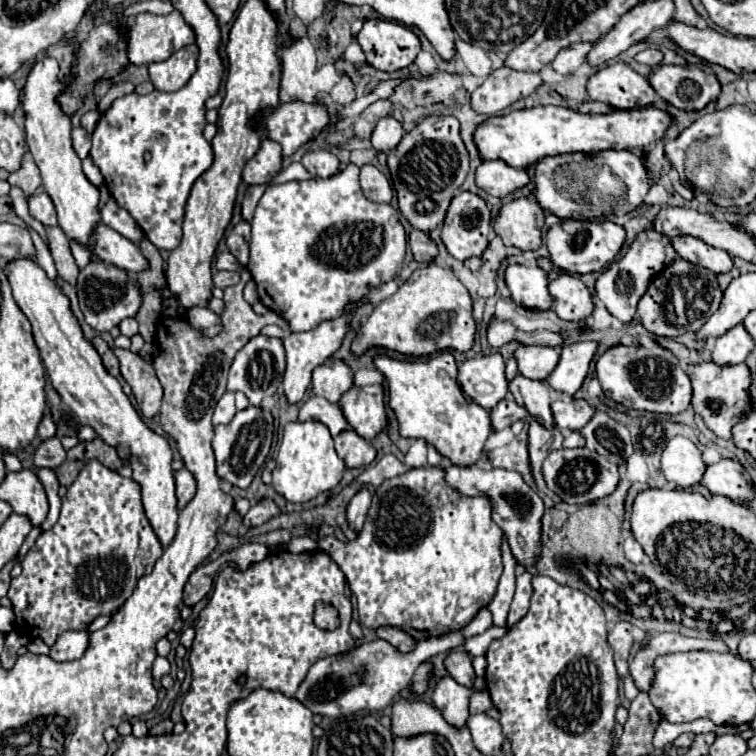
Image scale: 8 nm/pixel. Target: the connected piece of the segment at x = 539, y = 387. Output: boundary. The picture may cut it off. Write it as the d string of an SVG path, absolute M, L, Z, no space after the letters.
M519 372L515 374L515 378L509 382L509 392L515 396L515 402L525 406L533 418L537 418L541 424L553 428L553 416L551 416L551 386L539 380L531 380L521 376Z

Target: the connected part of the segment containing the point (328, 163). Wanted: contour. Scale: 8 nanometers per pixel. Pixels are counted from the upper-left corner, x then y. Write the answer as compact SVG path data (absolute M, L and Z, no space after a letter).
M309 148L303 158L301 158L301 164L315 176L321 176L321 178L329 178L337 172L339 168L339 160L335 154L331 154L329 150L313 150Z

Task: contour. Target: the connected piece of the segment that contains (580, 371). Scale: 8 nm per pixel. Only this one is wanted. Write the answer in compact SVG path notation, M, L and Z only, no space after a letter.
M593 340L567 344L561 352L561 360L559 360L557 368L547 378L549 384L557 392L573 396L583 386L587 372L589 372L589 364L591 364L597 348L599 348L599 342L593 342Z

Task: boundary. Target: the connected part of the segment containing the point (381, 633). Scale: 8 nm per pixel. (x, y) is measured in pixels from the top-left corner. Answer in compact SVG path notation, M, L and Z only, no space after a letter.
M383 626L383 628L379 628L379 630L377 630L377 638L387 640L393 648L397 648L397 650L403 652L403 654L415 650L415 640L413 640L409 634L405 634L403 630L393 628L393 626Z

